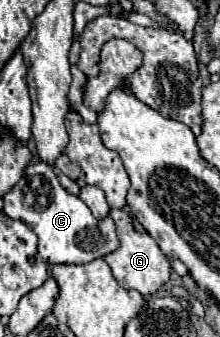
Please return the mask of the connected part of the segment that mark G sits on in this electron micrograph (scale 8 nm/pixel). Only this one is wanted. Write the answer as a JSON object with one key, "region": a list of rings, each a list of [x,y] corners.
{"region":[[[113,209],[109,213],[109,217],[115,221],[117,235],[119,235],[119,247],[115,251],[111,251],[111,255],[103,257],[109,263],[109,267],[113,271],[113,277],[117,279],[117,283],[123,289],[135,289],[143,297],[155,295],[169,281],[171,267],[169,267],[167,257],[163,255],[163,251],[159,249],[159,245],[155,243],[155,239],[147,231],[141,231],[133,225],[133,217],[127,211]]]}

